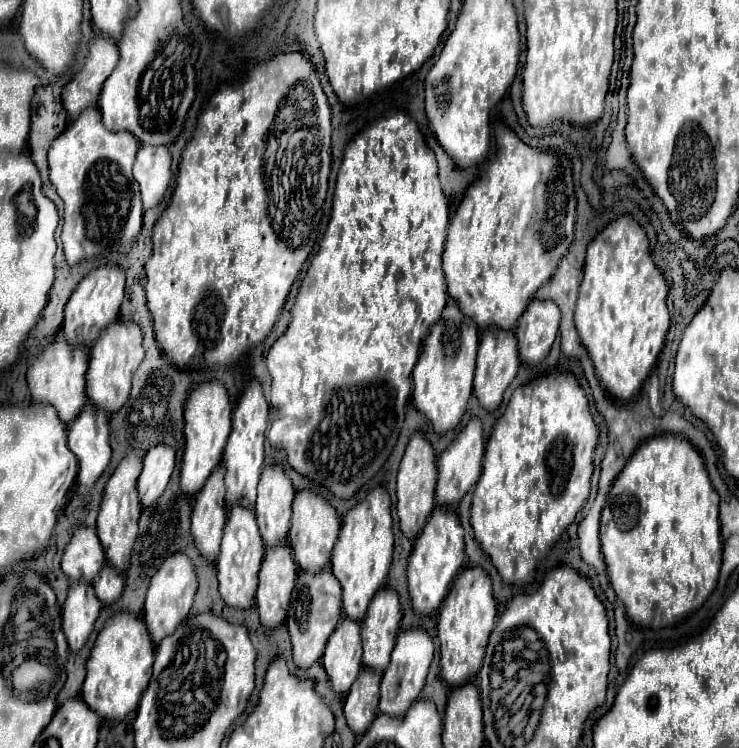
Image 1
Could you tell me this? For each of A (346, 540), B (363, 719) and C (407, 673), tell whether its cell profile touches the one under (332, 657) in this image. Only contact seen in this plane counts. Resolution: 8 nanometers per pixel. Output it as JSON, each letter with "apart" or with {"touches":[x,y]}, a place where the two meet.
{"A":{"touches":[352,619]},"B":{"touches":[353,682]},"C":"apart"}

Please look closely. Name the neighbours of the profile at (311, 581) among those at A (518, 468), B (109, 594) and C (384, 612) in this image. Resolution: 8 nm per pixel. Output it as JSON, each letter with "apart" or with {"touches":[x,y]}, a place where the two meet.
{"A":"apart","B":"apart","C":"apart"}

